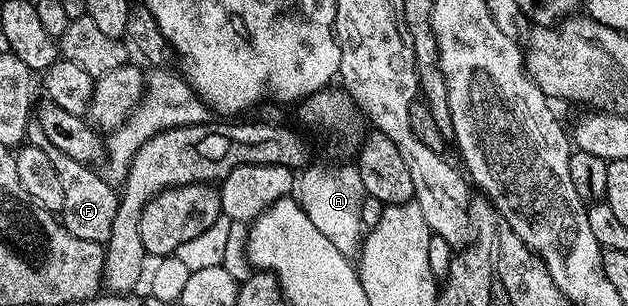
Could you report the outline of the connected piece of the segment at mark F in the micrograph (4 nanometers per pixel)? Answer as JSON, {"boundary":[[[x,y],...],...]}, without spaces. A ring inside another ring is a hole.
{"boundary":[[[31,123],[27,127],[26,144],[33,147],[41,147],[41,151],[45,151],[49,155],[49,159],[53,163],[53,171],[57,171],[57,183],[61,183],[63,188],[63,207],[61,210],[61,224],[77,239],[89,239],[93,243],[103,245],[109,239],[109,235],[113,231],[113,219],[117,215],[117,207],[119,206],[119,193],[106,181],[103,177],[98,177],[94,173],[94,168],[88,167],[84,162],[77,159],[69,159],[69,155],[65,155],[61,151],[57,151],[53,147],[53,143],[49,143],[49,139],[45,139],[45,131],[41,131],[38,123]]]}

